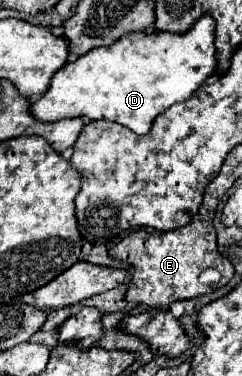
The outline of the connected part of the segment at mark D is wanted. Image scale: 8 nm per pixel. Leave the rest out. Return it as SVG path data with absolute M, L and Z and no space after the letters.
M202 16L182 36L170 32L134 32L120 38L120 42L96 48L76 62L68 62L54 74L46 94L30 104L30 114L38 122L58 122L64 118L110 120L134 134L148 134L160 112L190 98L214 72L214 20Z

